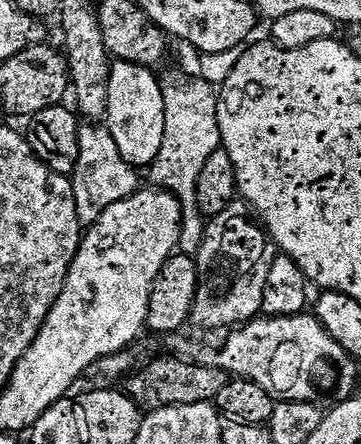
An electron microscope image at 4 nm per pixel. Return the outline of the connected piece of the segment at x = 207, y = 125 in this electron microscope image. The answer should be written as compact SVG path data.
M170 69L161 74L160 84L164 95L164 143L160 143L160 155L156 155L154 164L148 173L155 186L174 194L182 204L182 230L178 240L178 249L183 254L197 254L206 234L207 222L196 203L196 179L208 155L222 144L218 126L218 93L202 77L189 77L178 69Z

